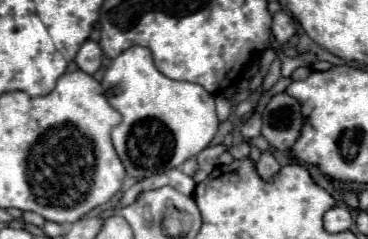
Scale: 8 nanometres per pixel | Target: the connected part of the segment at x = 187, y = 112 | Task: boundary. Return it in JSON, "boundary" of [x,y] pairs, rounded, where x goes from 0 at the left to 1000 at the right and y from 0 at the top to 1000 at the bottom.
{"boundary":[[[364,188],[353,205],[332,213],[304,255],[304,272],[288,289],[277,364],[283,364],[283,397],[288,397],[293,431],[315,464],[332,473],[332,515],[321,531],[310,531],[310,548],[304,548],[304,598],[353,741],[391,749],[391,741],[489,699],[505,665],[522,665],[549,623],[560,623],[592,548],[582,397],[533,347],[473,339],[473,331],[457,331],[451,314],[440,314],[413,255],[408,205],[397,205],[397,197]]]}

